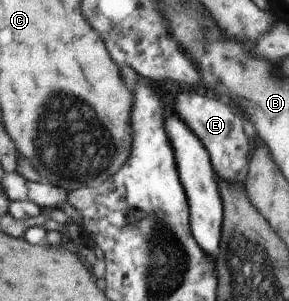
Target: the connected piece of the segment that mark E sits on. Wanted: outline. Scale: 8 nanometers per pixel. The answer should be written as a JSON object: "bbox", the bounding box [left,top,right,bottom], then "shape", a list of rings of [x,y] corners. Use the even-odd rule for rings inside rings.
{"bbox":[172,92,250,180],"shape":[[[178,92],[172,100],[172,110],[176,110],[176,115],[192,130],[207,154],[210,154],[211,166],[216,166],[216,174],[220,174],[220,179],[234,180],[238,174],[246,172],[250,146],[242,132],[242,120],[226,104],[218,102],[216,98],[206,98],[204,94]]]}

